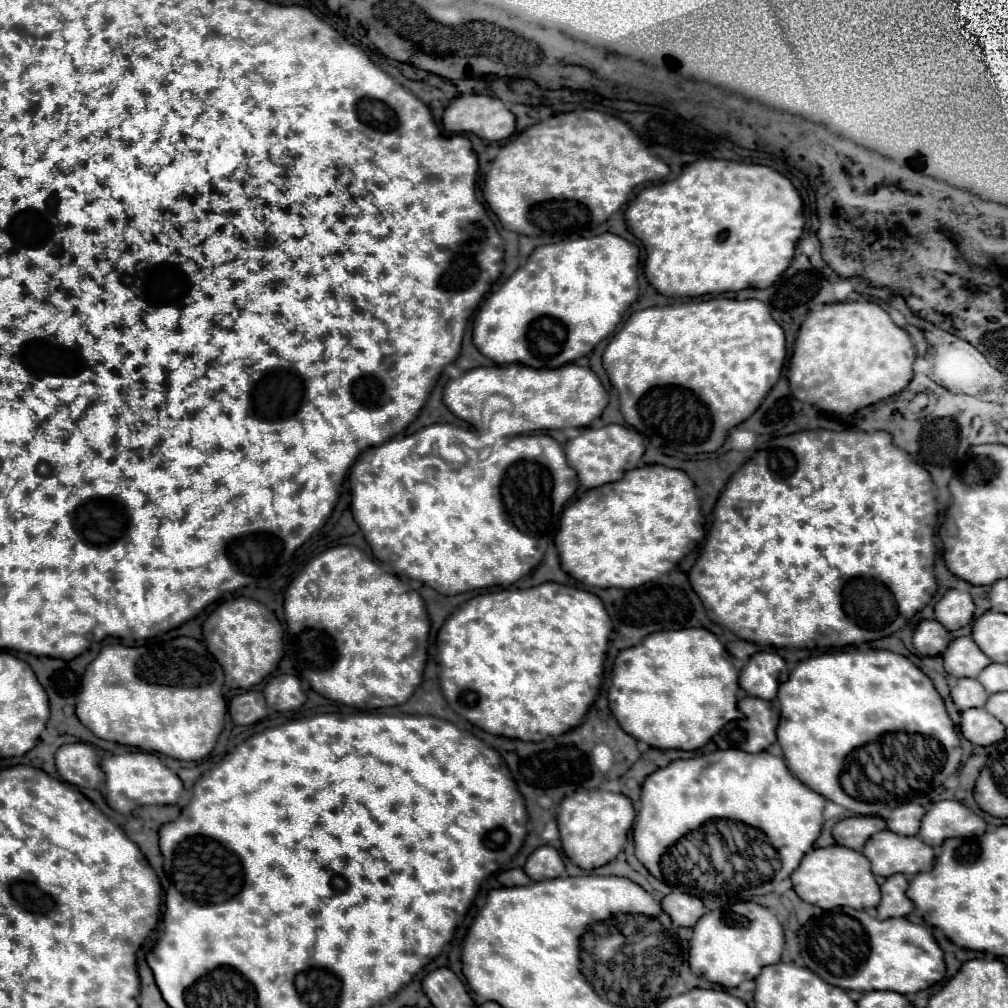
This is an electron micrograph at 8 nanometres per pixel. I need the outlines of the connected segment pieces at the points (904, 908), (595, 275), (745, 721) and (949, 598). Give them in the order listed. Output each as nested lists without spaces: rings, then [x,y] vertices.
[[[891,875],[883,885],[881,885],[881,903],[877,907],[877,917],[879,919],[889,919],[889,917],[907,917],[913,909],[911,899],[905,895],[907,891],[907,879],[905,875]]]
[[[613,233],[597,237],[578,237],[537,247],[527,263],[519,267],[501,287],[491,293],[473,319],[473,343],[487,359],[497,365],[521,363],[529,367],[561,367],[585,357],[593,347],[615,331],[627,307],[637,299],[639,249]]]
[[[745,697],[739,701],[739,711],[741,711],[741,719],[739,719],[739,727],[745,731],[745,745],[743,749],[749,753],[759,753],[765,751],[773,741],[775,741],[775,727],[779,721],[779,711],[773,707],[771,701],[763,701],[763,699],[755,699],[755,697]]]
[[[949,589],[935,605],[935,619],[947,629],[955,631],[965,627],[973,619],[975,603],[967,591]]]

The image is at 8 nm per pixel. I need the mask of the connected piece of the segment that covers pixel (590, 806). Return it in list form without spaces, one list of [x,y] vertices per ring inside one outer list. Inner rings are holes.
[[[603,789],[577,791],[573,797],[565,797],[559,805],[557,823],[561,833],[561,845],[565,855],[581,869],[597,869],[613,861],[627,841],[627,833],[633,825],[633,805],[631,799],[621,793],[611,793]]]

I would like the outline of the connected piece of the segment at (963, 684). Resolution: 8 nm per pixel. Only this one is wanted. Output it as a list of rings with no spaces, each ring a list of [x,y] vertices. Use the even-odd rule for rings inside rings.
[[[957,679],[957,685],[951,689],[951,699],[959,711],[983,707],[987,697],[987,691],[977,683],[977,679]]]

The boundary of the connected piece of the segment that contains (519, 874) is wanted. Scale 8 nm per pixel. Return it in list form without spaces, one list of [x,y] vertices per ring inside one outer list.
[[[509,869],[509,871],[503,871],[497,875],[497,881],[505,887],[521,887],[525,883],[529,883],[531,879],[525,875],[523,869]]]

